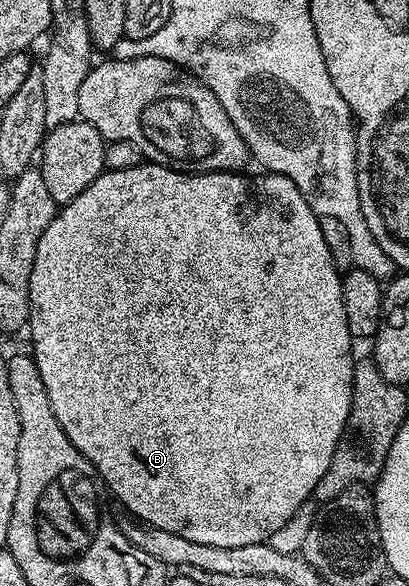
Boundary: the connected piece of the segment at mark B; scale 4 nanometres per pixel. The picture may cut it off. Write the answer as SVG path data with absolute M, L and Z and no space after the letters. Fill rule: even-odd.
M143 163L136 167L128 167L124 171L106 169L99 177L76 199L61 206L55 212L52 223L44 227L44 235L40 235L40 243L36 243L36 259L32 263L30 276L30 319L28 334L34 340L32 356L38 364L40 379L48 391L48 399L52 403L52 411L64 427L68 439L82 454L90 460L95 474L101 484L114 492L114 497L127 509L127 514L133 515L139 522L155 529L172 531L176 535L184 535L184 539L192 539L192 543L212 543L212 547L244 547L244 543L260 543L269 541L272 531L284 527L292 515L300 507L300 503L311 500L316 483L328 471L328 463L332 463L332 455L342 438L346 420L350 414L350 400L354 394L354 363L355 354L350 354L352 338L348 331L348 315L344 311L344 295L342 294L343 274L332 263L332 254L324 244L324 234L320 231L320 218L312 211L306 201L306 196L288 179L279 173L263 172L263 177L241 177L241 172L227 171L225 173L179 173L177 169L165 169L163 165Z

